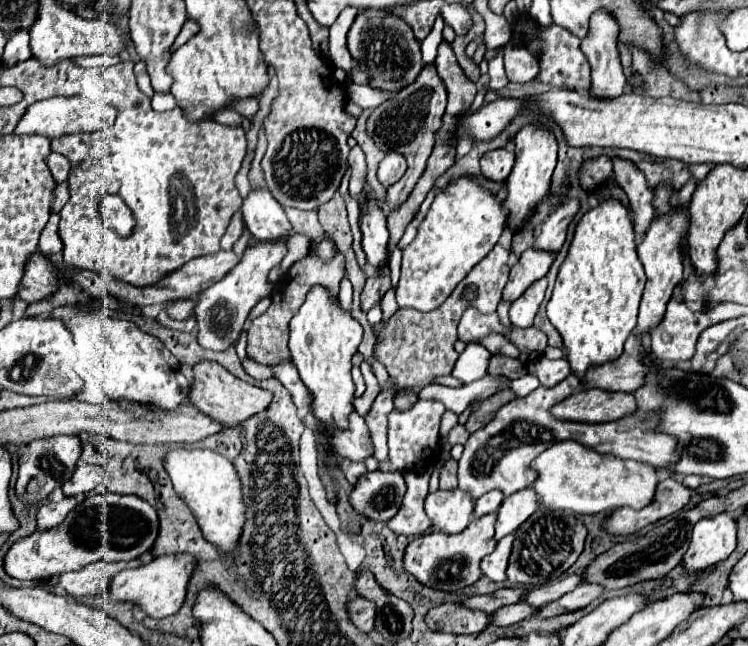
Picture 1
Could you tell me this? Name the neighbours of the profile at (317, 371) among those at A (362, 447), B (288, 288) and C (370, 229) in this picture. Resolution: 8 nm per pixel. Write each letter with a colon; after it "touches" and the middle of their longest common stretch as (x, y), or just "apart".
A: touches (339, 429)
B: touches (299, 309)
C: apart

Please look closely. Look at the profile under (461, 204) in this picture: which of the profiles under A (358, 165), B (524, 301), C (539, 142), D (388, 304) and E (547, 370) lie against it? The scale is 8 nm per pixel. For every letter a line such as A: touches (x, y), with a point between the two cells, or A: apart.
A: apart
B: apart
C: touches (506, 208)
D: touches (396, 300)
E: apart

